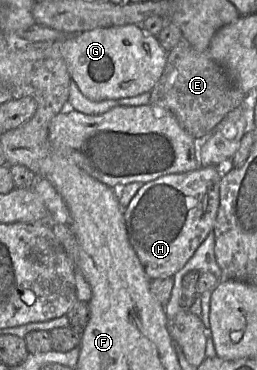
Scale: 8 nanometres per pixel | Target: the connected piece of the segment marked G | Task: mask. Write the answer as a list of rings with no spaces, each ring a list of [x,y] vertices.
[[[135,24],[68,35],[59,50],[72,80],[83,95],[92,101],[130,98],[150,92],[159,81],[167,62],[167,51],[157,37],[146,32],[142,25]]]

